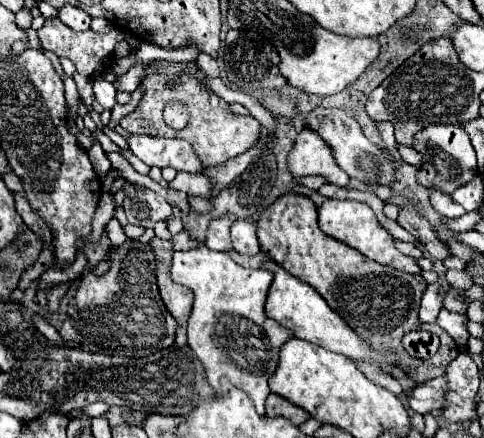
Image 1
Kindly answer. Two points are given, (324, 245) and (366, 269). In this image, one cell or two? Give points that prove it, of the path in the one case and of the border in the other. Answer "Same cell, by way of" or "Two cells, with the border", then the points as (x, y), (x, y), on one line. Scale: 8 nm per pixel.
Same cell, by way of (339, 256)

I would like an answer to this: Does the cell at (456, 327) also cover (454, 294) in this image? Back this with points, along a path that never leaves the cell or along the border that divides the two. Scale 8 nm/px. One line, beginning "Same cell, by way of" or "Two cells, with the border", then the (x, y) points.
Two cells, with the border (443, 307), (446, 310), (455, 312), (456, 314), (464, 315)

